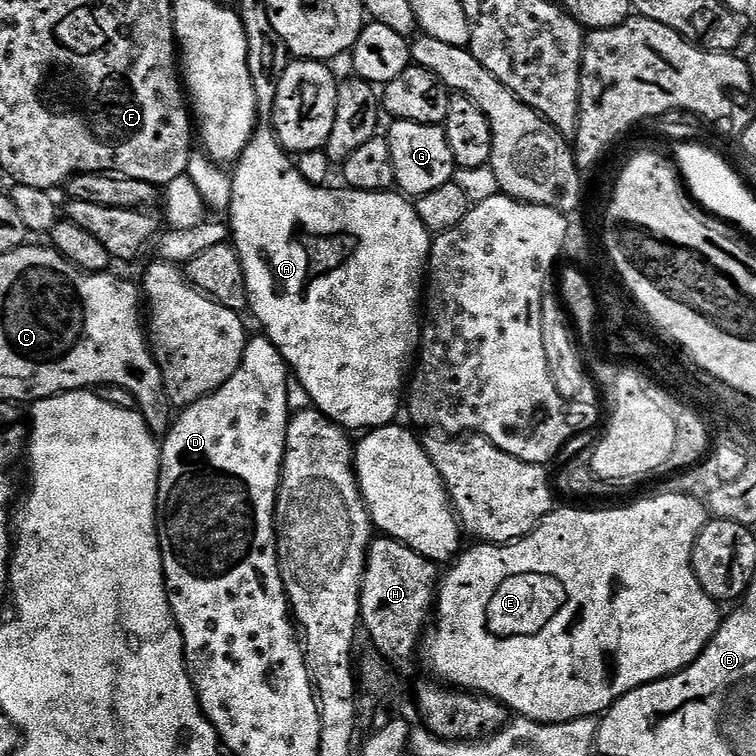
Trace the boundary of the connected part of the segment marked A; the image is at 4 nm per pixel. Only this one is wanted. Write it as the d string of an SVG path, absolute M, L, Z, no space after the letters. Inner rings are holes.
M260 126L252 134L252 141L246 146L246 150L242 150L240 159L235 161L234 169L230 179L232 181L232 205L228 207L226 213L227 219L230 221L230 240L236 249L238 258L242 262L242 270L246 278L246 290L248 291L248 308L250 312L256 315L256 320L261 324L263 335L268 337L270 342L274 342L274 346L282 354L282 358L287 362L291 375L300 379L300 384L304 387L304 392L309 396L311 403L316 411L327 416L329 420L340 425L345 430L353 430L352 428L360 428L359 430L371 430L373 428L384 428L386 425L393 423L397 419L396 415L402 412L402 397L406 392L406 381L409 379L410 373L414 367L414 361L418 355L420 346L420 330L422 327L422 293L426 288L426 269L428 266L428 255L432 252L433 233L429 232L426 226L422 226L422 218L418 218L416 213L416 205L409 197L401 194L396 190L385 190L383 192L363 192L357 188L347 186L339 186L340 188L332 188L333 186L321 186L319 184L311 184L306 182L306 178L302 178L302 174L296 169L293 157L285 152L284 147L276 140L276 134L271 127Z

